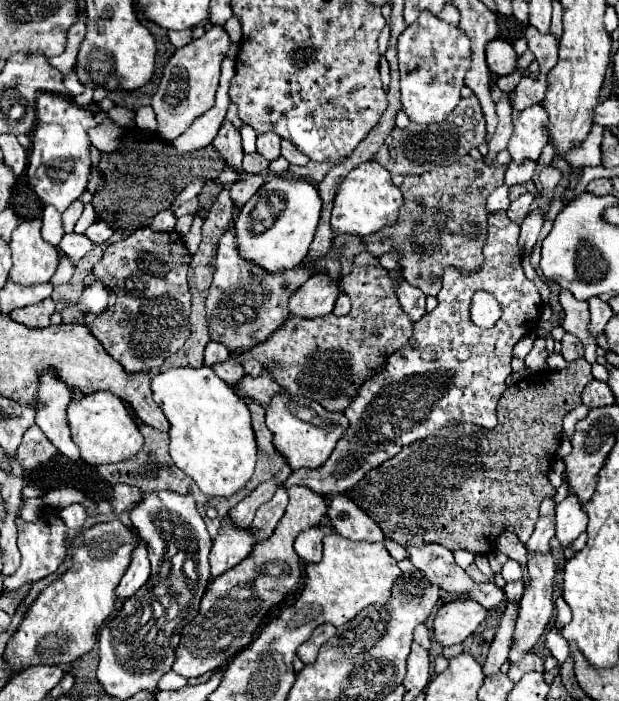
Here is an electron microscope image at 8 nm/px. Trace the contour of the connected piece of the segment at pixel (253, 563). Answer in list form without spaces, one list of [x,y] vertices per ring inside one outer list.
[[[306,486],[288,488],[288,508],[268,540],[258,542],[252,552],[222,576],[210,580],[204,592],[198,616],[184,628],[184,638],[176,648],[174,672],[192,678],[220,668],[226,660],[244,650],[256,636],[264,616],[280,604],[302,580],[300,558],[292,544],[302,530],[318,526],[326,516],[328,504],[324,496],[308,490]]]

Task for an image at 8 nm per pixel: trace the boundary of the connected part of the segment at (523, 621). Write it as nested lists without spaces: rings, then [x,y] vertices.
[[[528,554],[528,572],[530,572],[530,586],[526,586],[524,596],[520,600],[520,612],[512,636],[512,648],[508,656],[508,664],[520,662],[544,634],[548,622],[552,620],[554,602],[552,602],[552,580],[554,580],[554,558],[552,554]]]

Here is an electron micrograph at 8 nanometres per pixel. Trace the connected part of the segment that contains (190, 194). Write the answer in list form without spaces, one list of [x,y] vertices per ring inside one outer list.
[[[194,180],[194,182],[188,184],[186,188],[176,197],[171,205],[171,208],[175,210],[183,202],[196,198],[196,196],[200,194],[200,190],[202,190],[202,184],[204,184],[204,182],[200,182],[200,180]]]

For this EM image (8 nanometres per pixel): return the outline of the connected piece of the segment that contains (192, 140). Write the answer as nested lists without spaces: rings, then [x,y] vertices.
[[[225,57],[221,66],[220,86],[216,92],[216,104],[214,108],[210,108],[206,114],[202,114],[200,118],[196,118],[192,122],[192,126],[180,134],[180,138],[176,138],[172,142],[172,146],[180,152],[180,154],[188,154],[188,152],[196,152],[200,148],[206,148],[218,134],[224,116],[228,112],[230,100],[228,100],[228,82],[236,72],[236,62]]]

